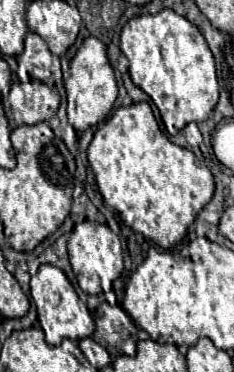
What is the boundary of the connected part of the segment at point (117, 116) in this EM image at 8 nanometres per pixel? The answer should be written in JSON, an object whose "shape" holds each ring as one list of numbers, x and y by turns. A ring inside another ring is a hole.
{"shape":[[146,102,118,108,94,132,88,162,104,202,118,212,130,230,154,240,164,250,172,250,186,236,188,226,214,196,208,166,162,134]]}

